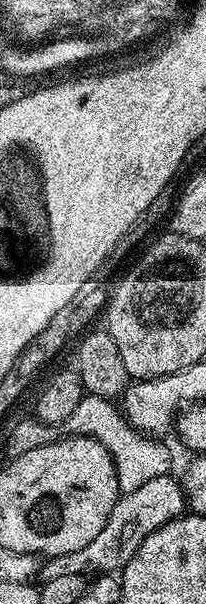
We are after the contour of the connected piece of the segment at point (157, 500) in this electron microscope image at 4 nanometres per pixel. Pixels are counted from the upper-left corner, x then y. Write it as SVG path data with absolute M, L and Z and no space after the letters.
M174 475L152 478L145 486L137 486L137 490L124 492L113 506L109 514L109 522L101 526L101 534L89 542L89 546L81 546L81 550L73 550L64 556L51 556L39 565L38 579L50 582L52 578L61 578L61 574L77 574L86 577L90 574L115 574L127 565L129 558L137 554L137 546L153 534L153 530L161 530L165 522L173 522L184 515L188 507L187 498L183 494L183 485Z

